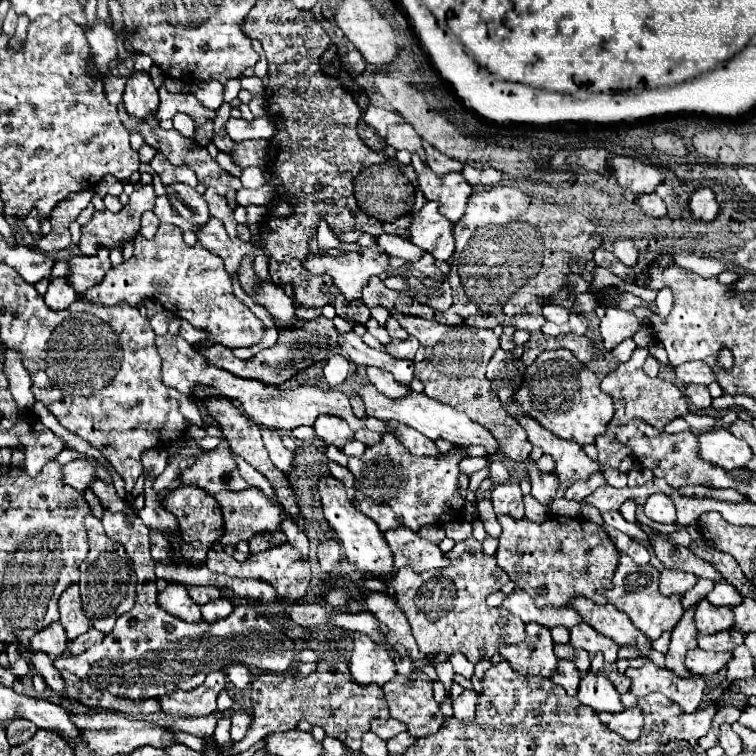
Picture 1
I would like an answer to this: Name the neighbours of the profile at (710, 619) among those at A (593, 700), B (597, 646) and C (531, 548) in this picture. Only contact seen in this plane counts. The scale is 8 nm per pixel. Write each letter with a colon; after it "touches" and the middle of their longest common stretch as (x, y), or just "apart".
A: apart
B: apart
C: apart

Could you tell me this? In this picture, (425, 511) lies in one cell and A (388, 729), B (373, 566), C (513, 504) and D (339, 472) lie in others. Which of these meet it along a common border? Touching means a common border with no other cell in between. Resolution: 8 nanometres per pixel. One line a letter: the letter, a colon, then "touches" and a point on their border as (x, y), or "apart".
A: apart
B: touches (368, 516)
C: apart
D: touches (353, 481)

